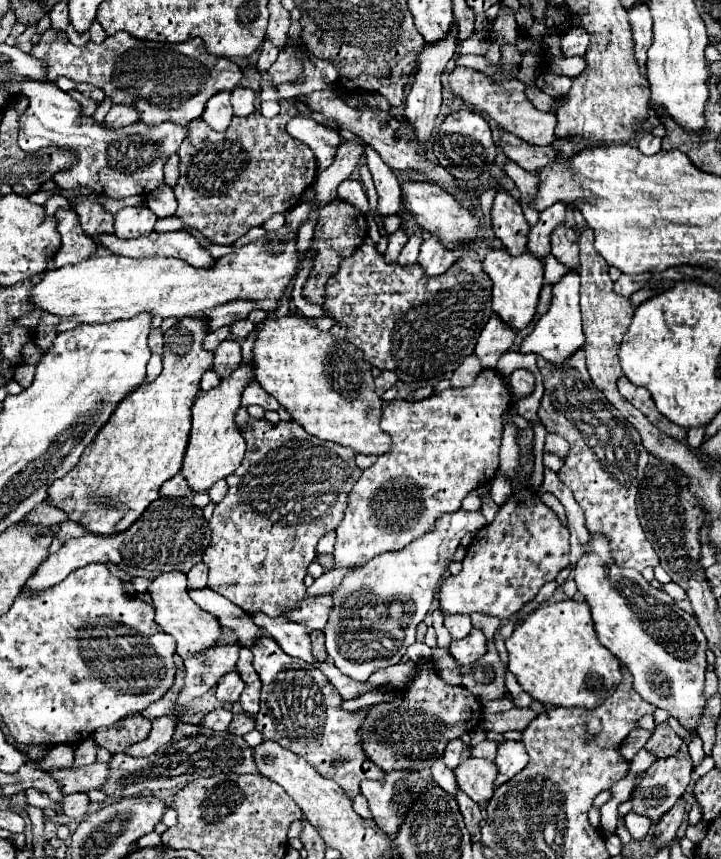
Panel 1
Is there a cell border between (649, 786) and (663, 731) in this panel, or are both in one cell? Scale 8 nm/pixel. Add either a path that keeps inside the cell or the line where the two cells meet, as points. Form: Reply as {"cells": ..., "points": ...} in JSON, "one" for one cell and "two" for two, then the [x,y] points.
{"cells":"two","points":[[657,759],[667,759],[673,757],[674,755],[677,755],[678,751],[680,750],[680,747],[684,743]]}

